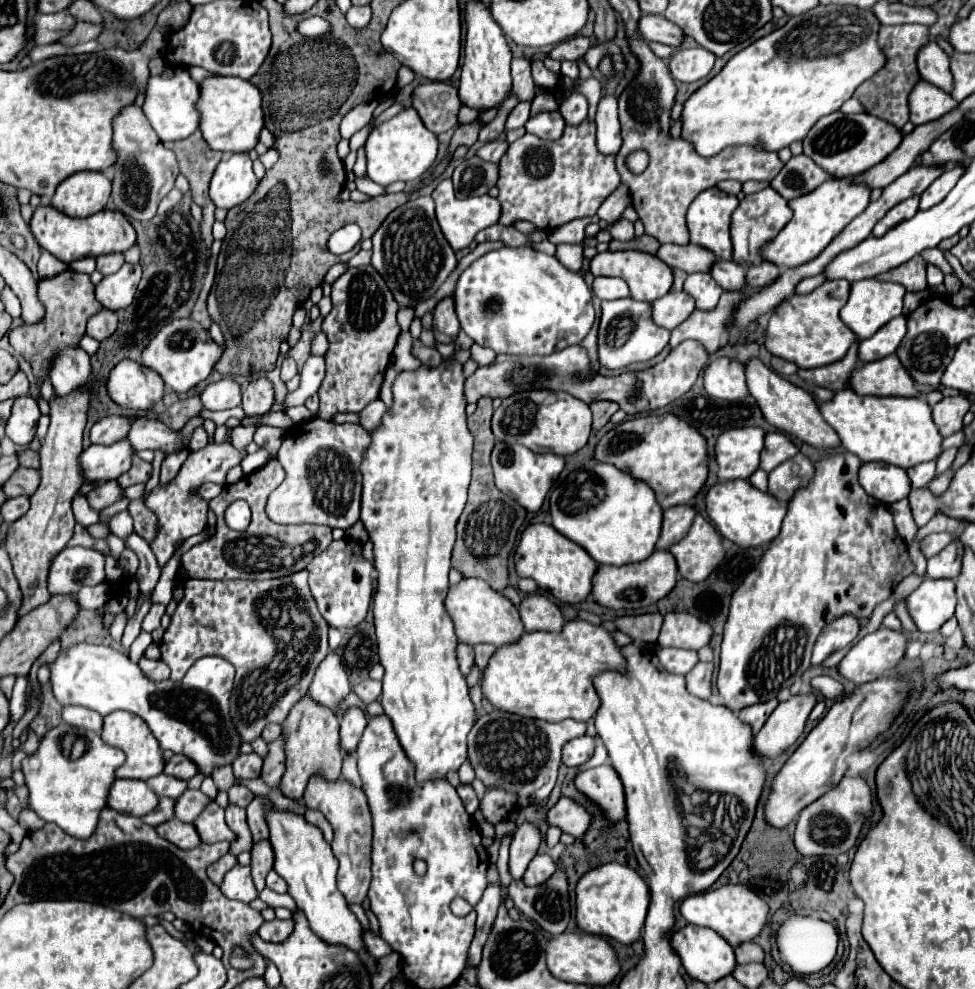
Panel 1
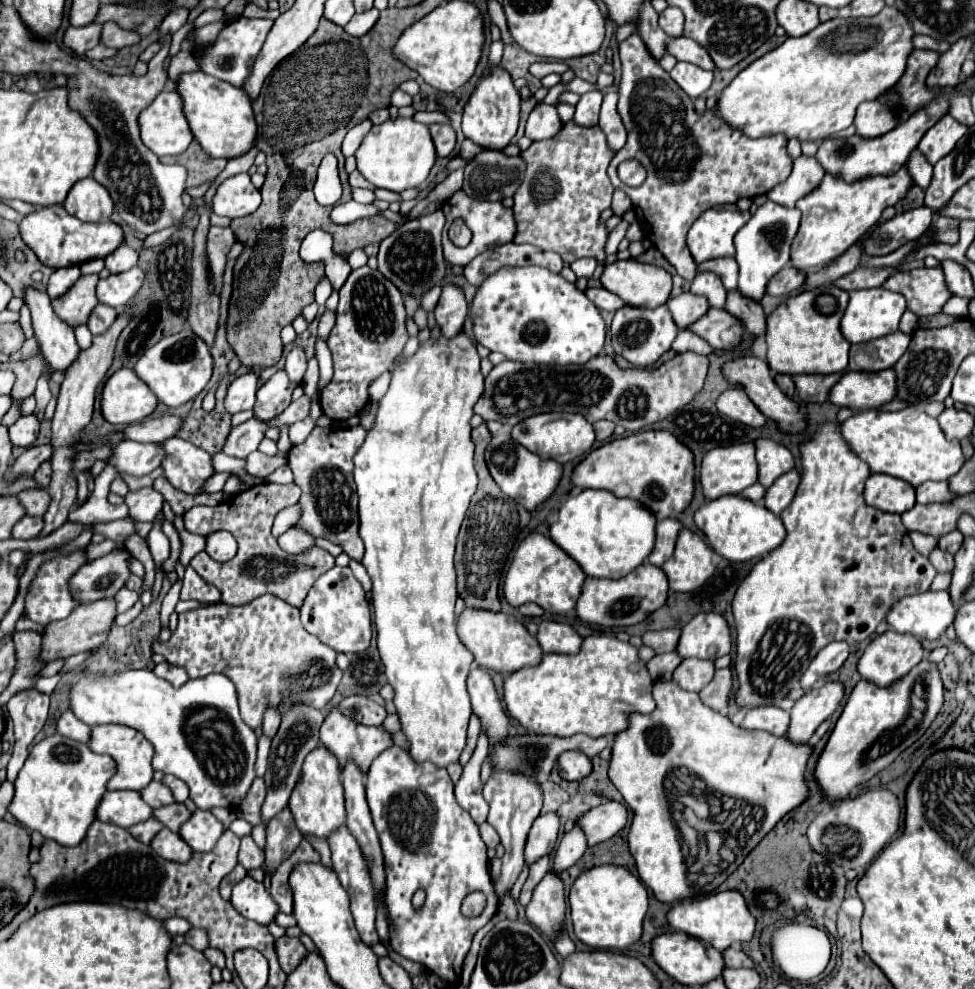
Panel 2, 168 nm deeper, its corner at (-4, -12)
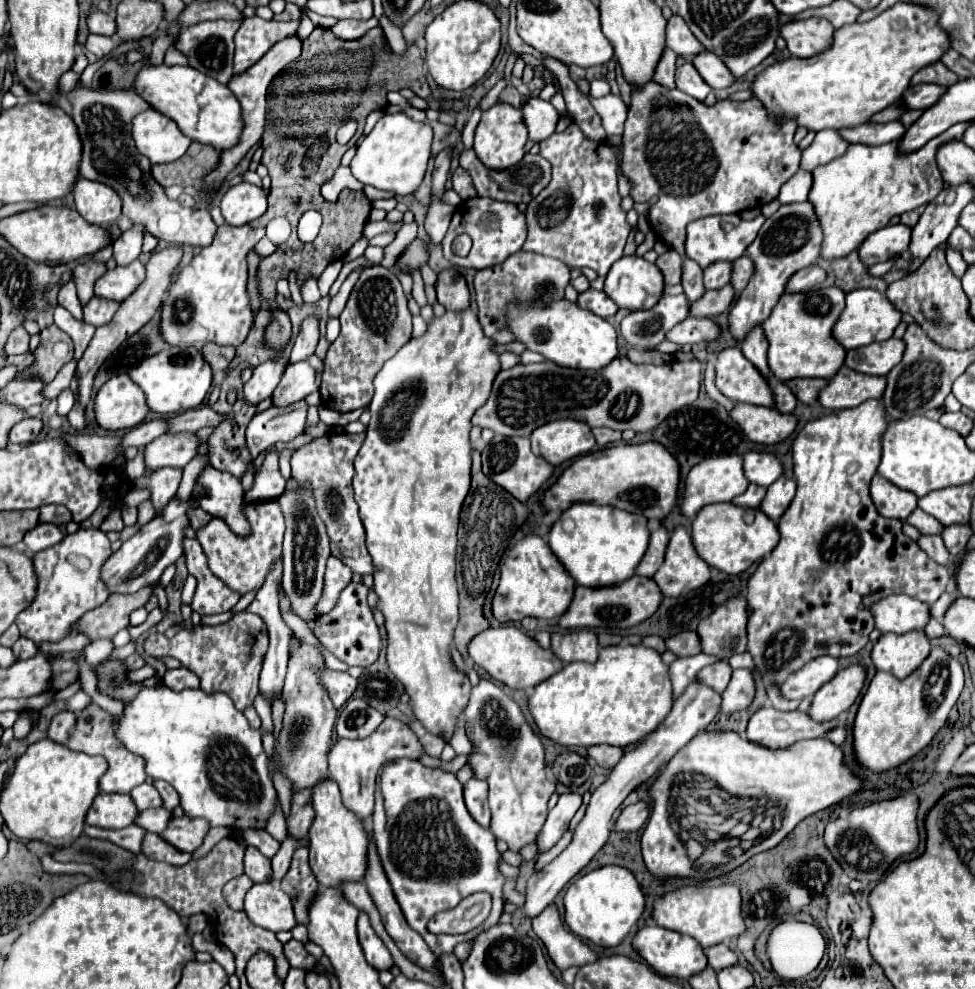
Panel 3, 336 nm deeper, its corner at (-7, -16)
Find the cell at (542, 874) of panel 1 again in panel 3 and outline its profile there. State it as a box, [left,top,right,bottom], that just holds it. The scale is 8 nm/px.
[532,904,598,972]

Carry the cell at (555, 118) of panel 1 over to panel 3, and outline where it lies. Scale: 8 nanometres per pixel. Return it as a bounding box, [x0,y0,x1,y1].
[520,98,560,142]

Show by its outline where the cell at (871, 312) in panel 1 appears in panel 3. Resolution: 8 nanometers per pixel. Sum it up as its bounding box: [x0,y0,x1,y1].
[832,290,902,350]

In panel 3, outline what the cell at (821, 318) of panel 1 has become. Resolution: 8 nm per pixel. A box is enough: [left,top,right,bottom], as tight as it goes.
[762,286,846,380]

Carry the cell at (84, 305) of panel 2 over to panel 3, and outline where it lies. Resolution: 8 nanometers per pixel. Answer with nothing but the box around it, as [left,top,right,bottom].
[74,260,106,304]

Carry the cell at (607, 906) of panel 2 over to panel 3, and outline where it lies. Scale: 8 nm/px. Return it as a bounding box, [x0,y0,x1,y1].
[564,866,644,946]

